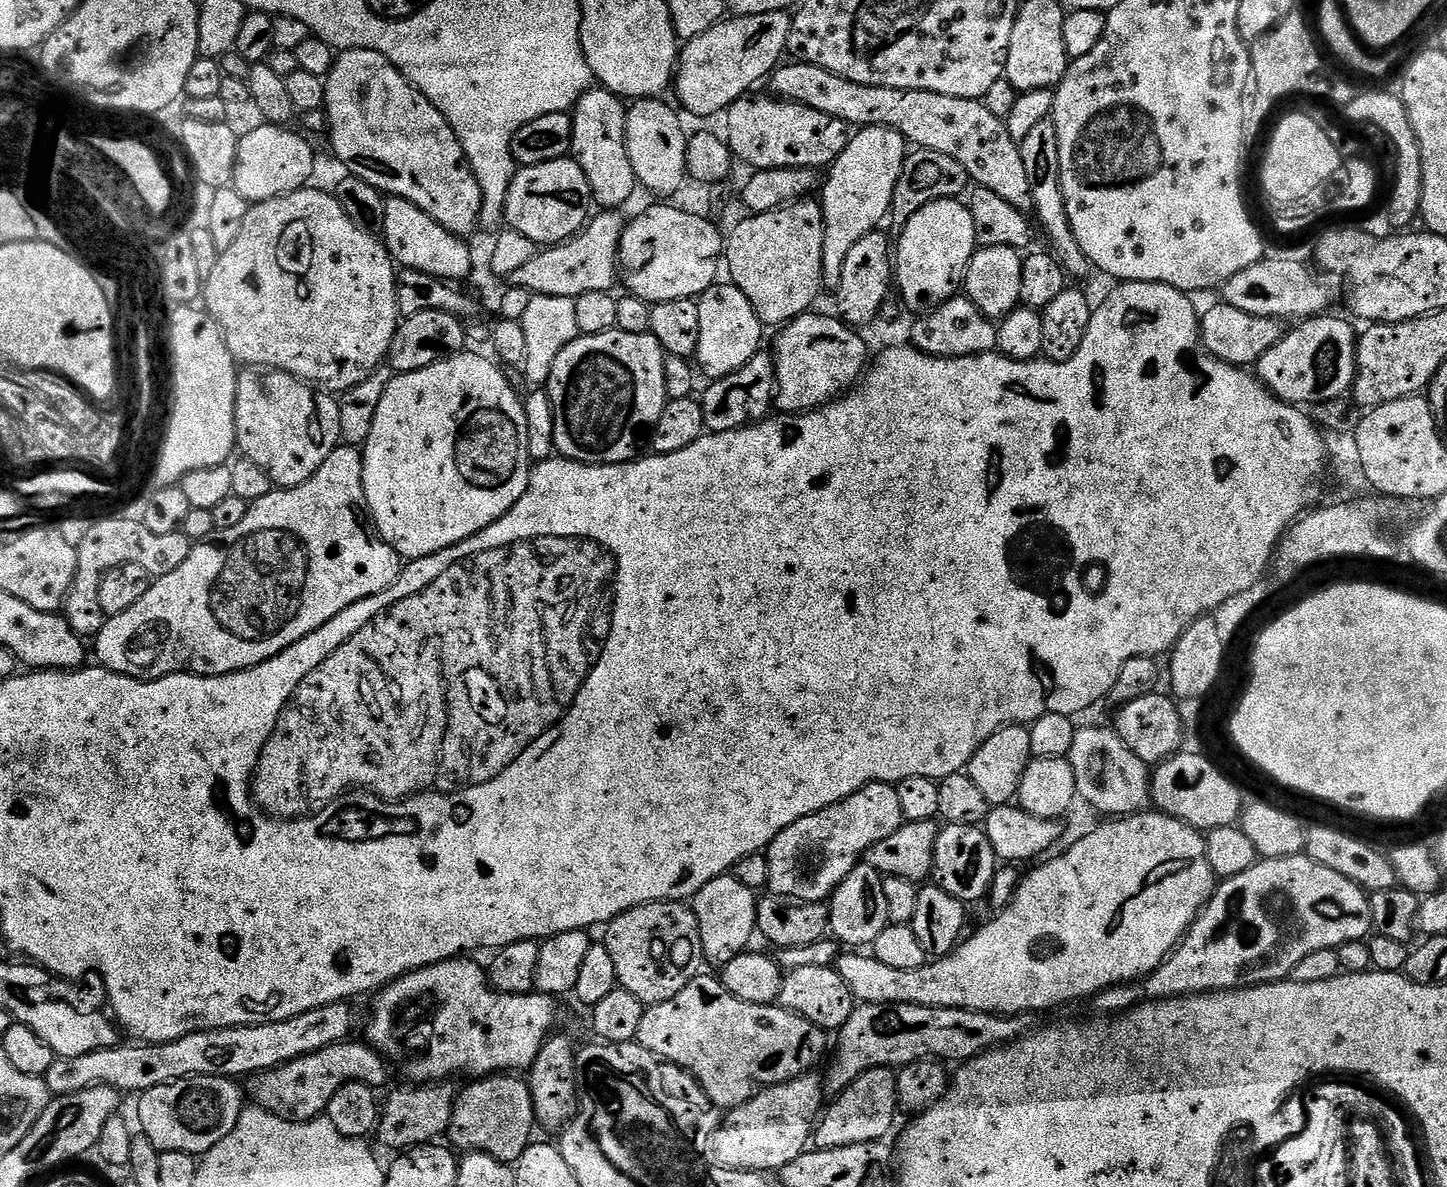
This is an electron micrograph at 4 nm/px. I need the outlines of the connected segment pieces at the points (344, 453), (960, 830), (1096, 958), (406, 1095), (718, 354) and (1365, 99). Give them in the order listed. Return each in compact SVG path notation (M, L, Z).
M338 446L318 466L318 470L306 482L302 482L293 488L274 490L266 494L266 498L258 498L251 501L246 518L242 518L239 526L234 530L226 530L222 534L224 545L219 548L216 542L196 542L190 550L190 558L178 566L178 570L159 577L146 594L142 594L139 602L134 602L130 610L126 610L117 616L105 619L100 633L94 637L96 644L96 656L101 665L123 676L133 676L135 680L157 680L163 676L172 676L175 672L190 672L193 676L225 676L231 672L241 672L247 668L253 668L259 664L267 664L274 654L286 650L294 642L306 638L306 634L314 634L318 626L323 626L334 618L334 614L346 610L346 606L354 606L354 602L362 602L362 598L370 598L374 594L382 594L400 576L402 557L395 552L389 544L383 540L376 531L367 511L368 503L364 497L364 457L361 449L356 446Z
M945 823L941 827L938 838L934 842L934 862L932 863L931 879L940 885L946 894L954 894L954 898L964 901L965 905L972 906L975 900L989 895L992 883L998 871L998 861L994 854L994 846L990 846L990 838L986 838L983 827L974 825L952 825Z
M1145 810L1137 812L1135 816L1112 818L1100 823L1104 824L1098 825L1093 832L1086 833L1081 840L1074 841L1061 856L1053 855L1048 858L1053 858L1053 860L1045 859L1040 862L1045 862L1045 864L1037 863L1035 865L1037 868L1033 872L1028 872L1025 876L1023 873L1022 879L1017 883L1016 893L1012 895L1012 901L1003 905L997 911L1000 913L989 924L982 925L972 937L969 935L949 956L933 959L918 970L894 970L894 966L886 966L871 955L846 952L837 960L837 971L842 974L853 996L861 1004L921 1004L935 1008L969 1008L975 1012L993 1012L999 1016L1020 1016L1025 1014L1024 1012L1044 1012L1047 1008L1056 1008L1059 1004L1070 1003L1071 1000L1084 1000L1087 996L1095 998L1107 988L1114 988L1117 984L1143 981L1173 952L1180 939L1187 934L1188 927L1207 906L1212 893L1216 891L1218 878L1214 870L1210 870L1210 862L1206 858L1204 836L1197 829L1168 815L1167 812Z
M433 1082L419 1086L407 1086L392 1092L382 1104L378 1137L388 1148L407 1150L417 1144L430 1144L443 1137L450 1126L452 1107L458 1095L457 1085L452 1082Z
M731 282L713 284L698 297L698 350L694 360L699 371L703 375L705 372L709 381L721 380L734 374L739 368L746 366L746 362L750 362L750 358L754 358L757 352L761 351L763 344L760 343L764 340L764 332L766 333L765 325L761 324L758 314L754 314L754 306L750 306L750 298L746 298L742 290L738 290Z
M1385 90L1364 92L1356 96L1348 104L1348 116L1352 120L1365 120L1376 128L1381 128L1388 135L1390 143L1396 147L1396 181L1392 184L1392 193L1388 196L1388 216L1392 219L1393 229L1404 230L1412 219L1420 216L1422 202L1422 158L1420 143L1410 126L1410 118L1406 114L1406 106L1398 97L1391 97Z

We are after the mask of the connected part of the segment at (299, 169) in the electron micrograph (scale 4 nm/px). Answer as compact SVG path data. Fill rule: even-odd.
M261 123L261 128L239 137L240 145L236 155L236 165L232 175L231 187L242 194L252 204L260 204L263 200L273 200L305 187L312 176L312 167L316 164L316 156L312 148L296 132L288 126Z

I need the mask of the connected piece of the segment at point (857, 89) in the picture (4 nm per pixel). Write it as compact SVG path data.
M799 62L781 63L768 77L766 87L777 100L789 100L795 104L810 106L814 110L822 110L822 114L830 114L857 129L889 128L902 134L905 141L917 149L946 154L947 157L954 158L966 170L973 185L998 194L998 198L1010 202L1014 210L1025 214L1032 212L1032 195L1028 193L1030 178L1026 174L1026 165L1022 162L1019 143L1014 138L1010 138L1007 123L994 118L994 114L986 110L983 100L950 98L946 94L934 94L930 90L894 90L890 86L866 86L858 82L850 82L830 70L822 70L822 66Z

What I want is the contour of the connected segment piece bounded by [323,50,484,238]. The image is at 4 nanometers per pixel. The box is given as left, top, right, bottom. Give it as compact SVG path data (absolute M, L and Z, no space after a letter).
M374 50L341 51L333 62L332 69L329 70L327 76L324 77L324 90L325 98L323 110L328 116L326 139L328 138L329 142L332 143L333 154L348 167L347 171L351 173L351 175L362 178L362 182L370 182L370 186L374 186L379 192L383 192L385 197L391 198L393 196L400 196L406 202L414 202L414 206L418 206L418 210L430 214L430 218L434 218L434 222L438 222L438 226L450 230L450 234L461 238L468 238L468 235L470 235L472 231L477 231L477 229L480 228L480 215L482 214L484 195L482 194L482 186L478 186L478 178L474 178L474 170L468 164L462 142L454 134L450 122L446 122L446 118L442 118L442 114L430 102L430 98L426 98L417 90L387 58Z

